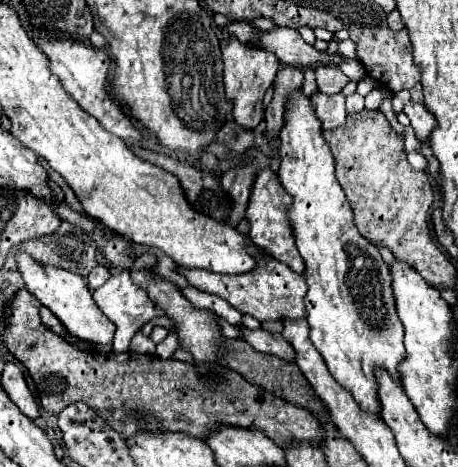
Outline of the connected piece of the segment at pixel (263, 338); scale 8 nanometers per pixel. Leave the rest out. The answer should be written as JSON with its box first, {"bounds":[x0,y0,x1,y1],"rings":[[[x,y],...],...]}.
{"bounds":[238,323,294,361],"rings":[[[242,323],[238,327],[240,327],[240,339],[250,343],[256,351],[268,353],[268,355],[276,355],[276,357],[286,359],[286,361],[294,361],[294,349],[290,347],[290,343],[286,339],[282,339],[282,335],[268,333],[264,329],[250,331]]]}

